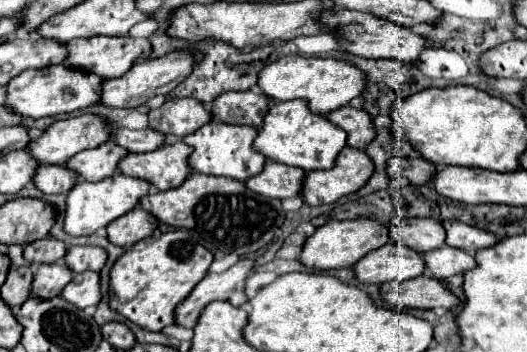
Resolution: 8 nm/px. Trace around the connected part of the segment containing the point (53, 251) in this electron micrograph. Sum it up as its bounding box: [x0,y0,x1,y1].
[23,236,65,264]

